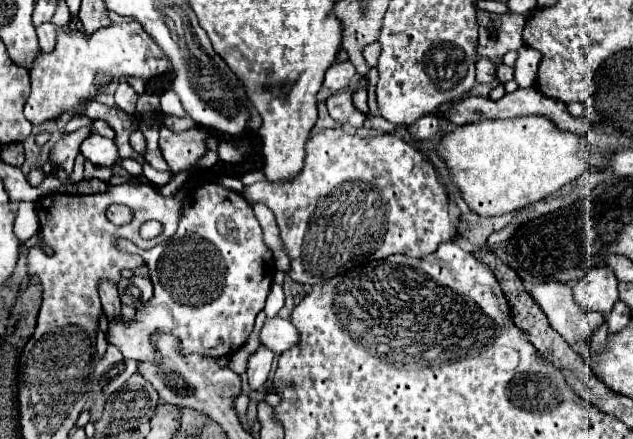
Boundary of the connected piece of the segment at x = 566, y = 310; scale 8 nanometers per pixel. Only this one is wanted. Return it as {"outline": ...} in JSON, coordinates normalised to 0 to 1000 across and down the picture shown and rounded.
{"outline":[[[848,645],[839,654],[836,672],[845,690],[852,690],[855,708],[867,727],[867,740],[902,786],[921,781],[953,731],[949,713],[927,713],[912,699],[899,645]]]}

